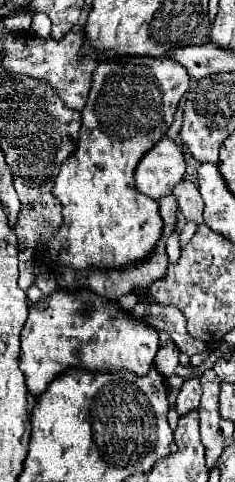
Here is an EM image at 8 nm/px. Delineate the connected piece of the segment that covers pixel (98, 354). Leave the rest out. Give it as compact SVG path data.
M62 289L30 309L20 339L20 369L26 377L26 387L34 397L42 395L52 379L62 375L64 369L86 369L92 373L126 369L142 377L150 371L160 347L158 331L154 327L132 319L112 301L102 301L100 297L94 297L94 293L62 293Z

